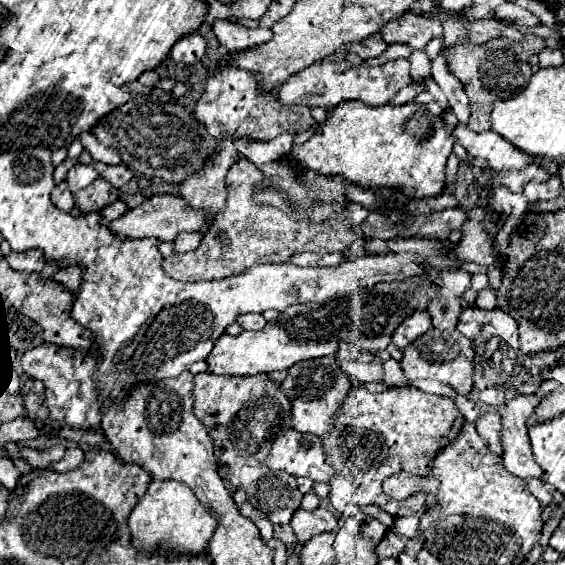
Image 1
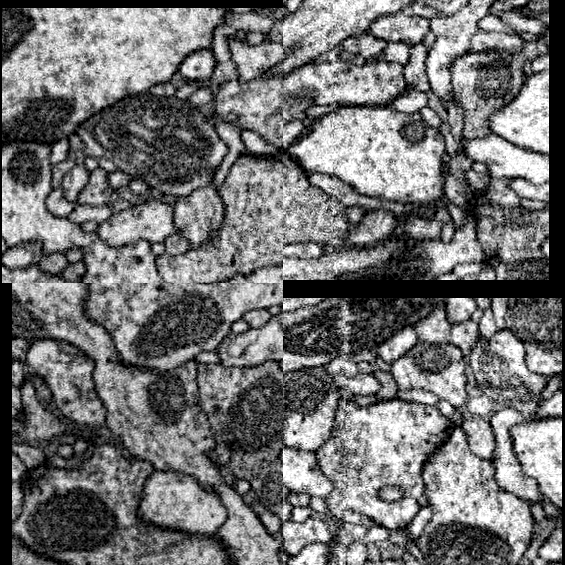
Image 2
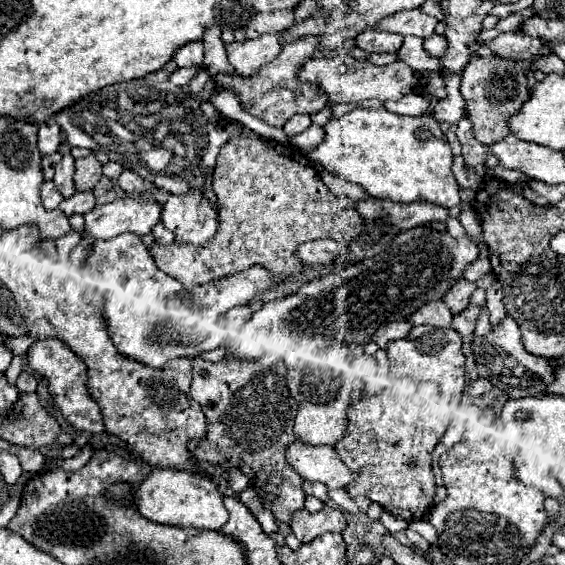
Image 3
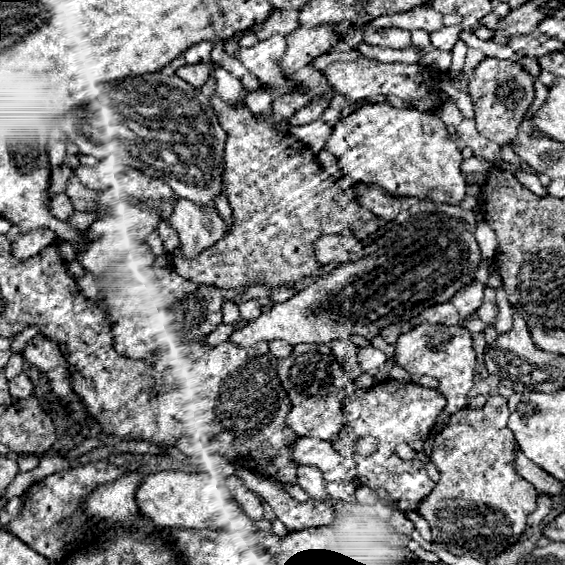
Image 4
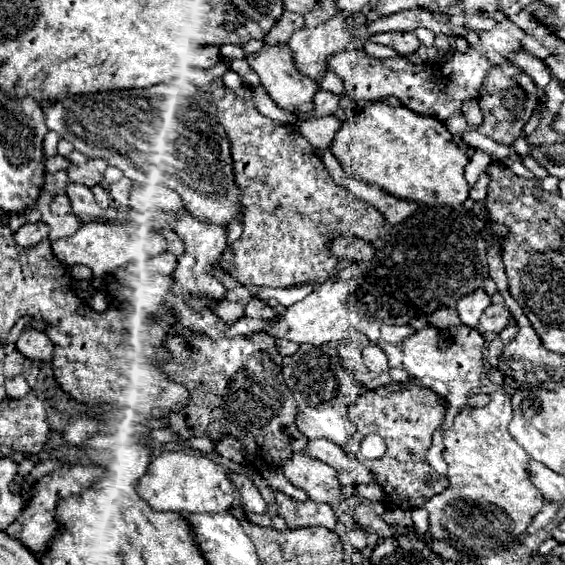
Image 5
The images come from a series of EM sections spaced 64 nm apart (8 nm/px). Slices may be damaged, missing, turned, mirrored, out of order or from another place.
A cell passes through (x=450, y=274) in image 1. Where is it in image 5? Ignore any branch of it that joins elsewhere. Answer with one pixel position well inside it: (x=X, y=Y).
(x=470, y=307)

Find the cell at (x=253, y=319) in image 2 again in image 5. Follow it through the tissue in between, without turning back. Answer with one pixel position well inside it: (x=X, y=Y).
(x=258, y=308)

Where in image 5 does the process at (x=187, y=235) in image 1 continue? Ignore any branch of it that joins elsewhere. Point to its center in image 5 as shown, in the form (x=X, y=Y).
(x=176, y=245)

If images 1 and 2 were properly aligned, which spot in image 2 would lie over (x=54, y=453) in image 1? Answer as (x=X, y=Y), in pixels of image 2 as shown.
(x=58, y=448)

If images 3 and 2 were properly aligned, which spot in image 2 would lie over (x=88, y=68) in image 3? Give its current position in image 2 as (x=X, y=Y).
(x=98, y=79)

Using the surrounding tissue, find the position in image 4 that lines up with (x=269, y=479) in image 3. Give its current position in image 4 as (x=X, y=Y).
(x=259, y=469)

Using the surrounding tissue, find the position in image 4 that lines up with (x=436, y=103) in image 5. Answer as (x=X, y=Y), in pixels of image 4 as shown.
(x=433, y=103)

